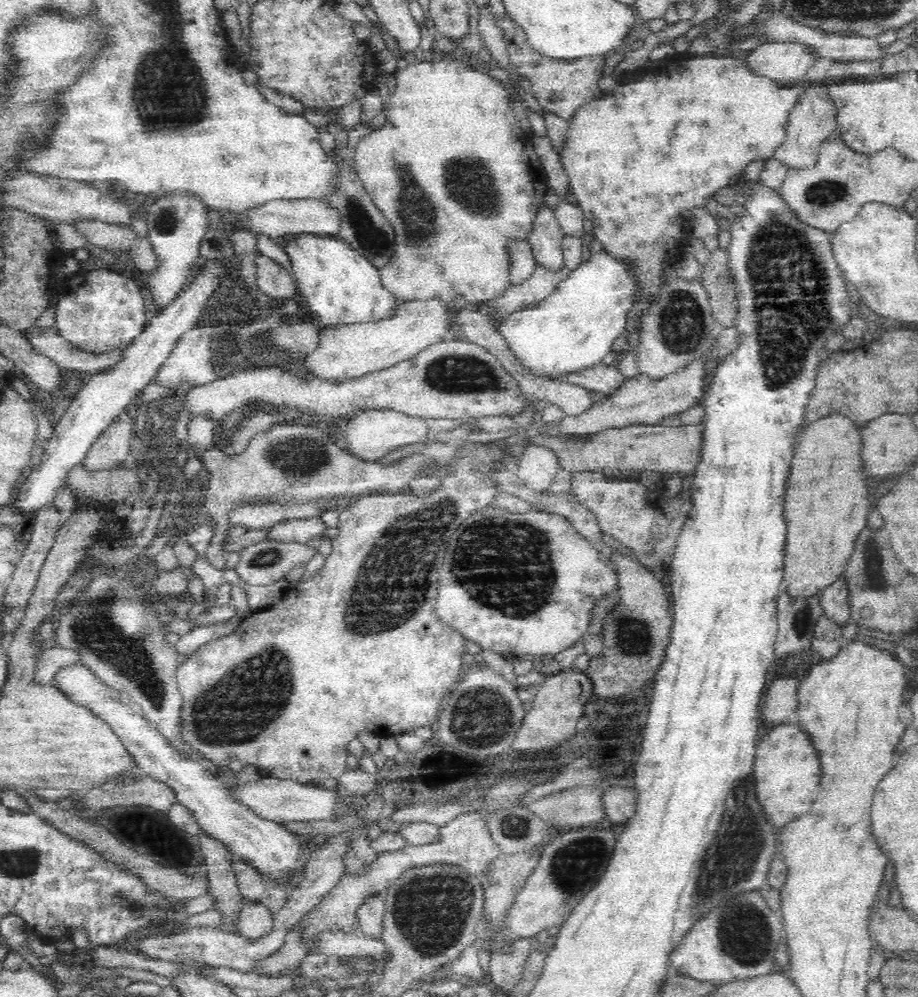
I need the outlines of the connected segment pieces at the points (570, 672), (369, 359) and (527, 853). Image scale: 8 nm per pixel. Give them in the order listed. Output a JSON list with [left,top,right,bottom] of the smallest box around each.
[[512,669,593,754],[304,300,454,384],[480,842,548,923]]

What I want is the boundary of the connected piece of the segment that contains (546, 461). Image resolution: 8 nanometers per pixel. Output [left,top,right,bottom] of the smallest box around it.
[517,445,561,492]

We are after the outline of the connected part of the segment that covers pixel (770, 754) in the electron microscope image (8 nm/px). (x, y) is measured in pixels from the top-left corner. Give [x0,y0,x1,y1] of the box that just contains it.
[751,722,818,830]

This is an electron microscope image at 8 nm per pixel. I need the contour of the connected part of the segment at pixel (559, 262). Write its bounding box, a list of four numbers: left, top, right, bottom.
[527,207,565,272]

